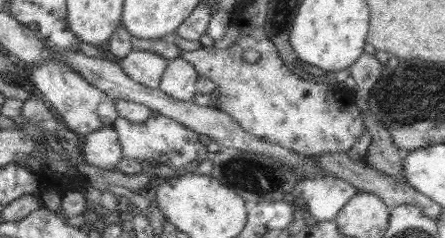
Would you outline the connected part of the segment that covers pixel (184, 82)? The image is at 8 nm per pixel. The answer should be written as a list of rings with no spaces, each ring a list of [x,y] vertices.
[[[183,58],[168,60],[165,73],[162,74],[159,88],[174,99],[193,101],[196,94],[197,71]]]

